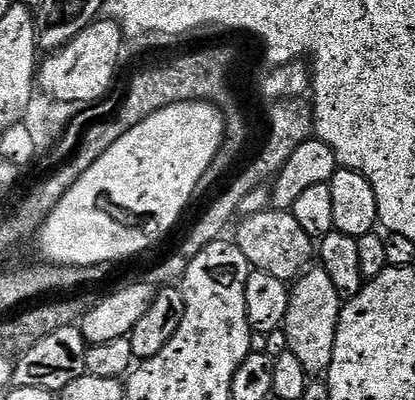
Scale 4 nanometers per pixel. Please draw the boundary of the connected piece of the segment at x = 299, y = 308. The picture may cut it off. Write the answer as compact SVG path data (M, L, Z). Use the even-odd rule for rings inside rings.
M321 265L312 266L310 269L303 271L297 279L294 280L291 287L291 296L289 297L289 309L285 313L285 321L283 322L281 331L282 334L287 334L287 343L285 343L286 350L293 353L293 357L297 357L297 361L301 361L301 365L305 365L308 376L319 377L331 368L331 362L333 361L333 349L335 348L335 342L337 341L337 325L339 324L339 312L341 310L341 300L337 293L337 285L333 285L333 277L329 277L329 273Z

